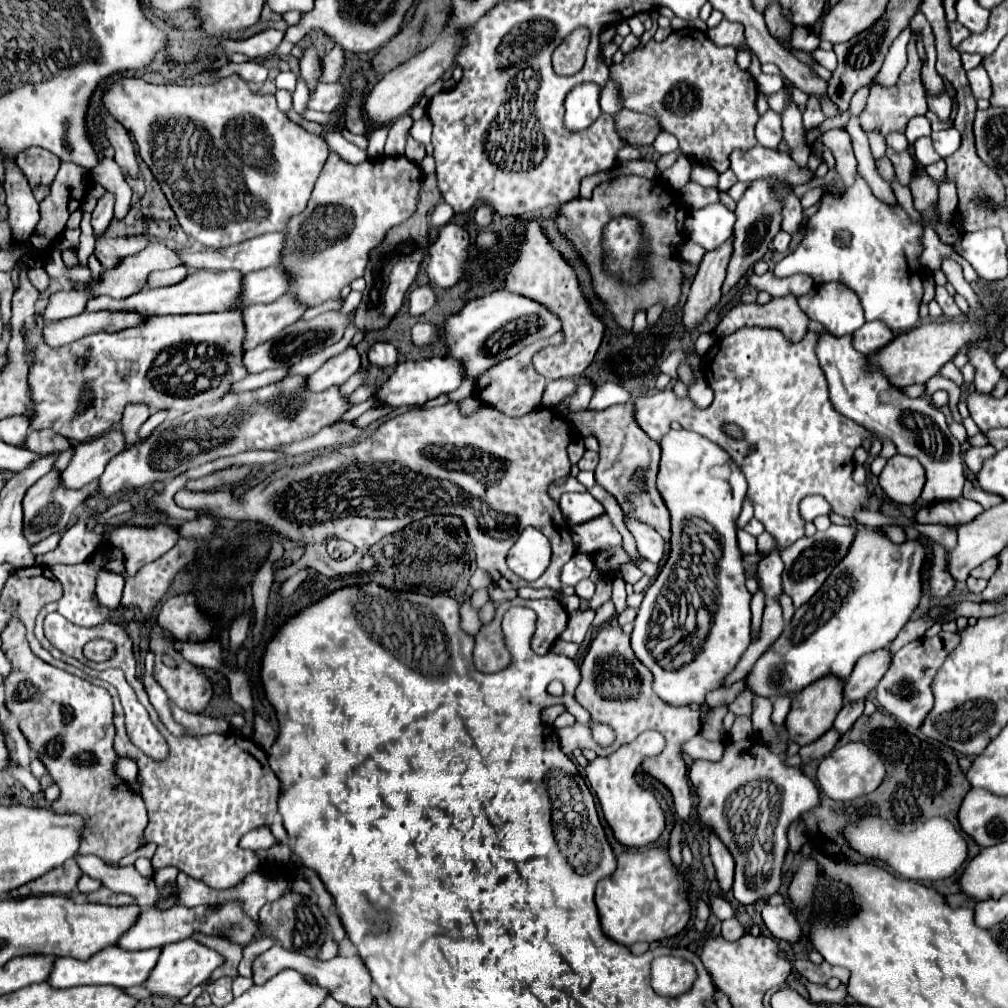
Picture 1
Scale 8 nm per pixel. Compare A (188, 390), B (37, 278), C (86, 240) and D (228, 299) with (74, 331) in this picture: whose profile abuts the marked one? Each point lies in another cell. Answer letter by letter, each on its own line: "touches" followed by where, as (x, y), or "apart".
A: touches (94, 333)
B: apart
C: apart
D: touches (119, 310)

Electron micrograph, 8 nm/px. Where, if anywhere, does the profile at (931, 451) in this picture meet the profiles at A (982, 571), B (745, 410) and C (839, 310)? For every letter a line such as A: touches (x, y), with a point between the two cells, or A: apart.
A: apart
B: touches (829, 396)
C: touches (837, 336)

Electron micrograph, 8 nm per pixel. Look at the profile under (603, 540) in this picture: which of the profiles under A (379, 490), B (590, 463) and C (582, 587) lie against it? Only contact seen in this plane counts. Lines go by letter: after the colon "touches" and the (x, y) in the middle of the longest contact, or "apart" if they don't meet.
A: touches (572, 540)
B: apart
C: apart

